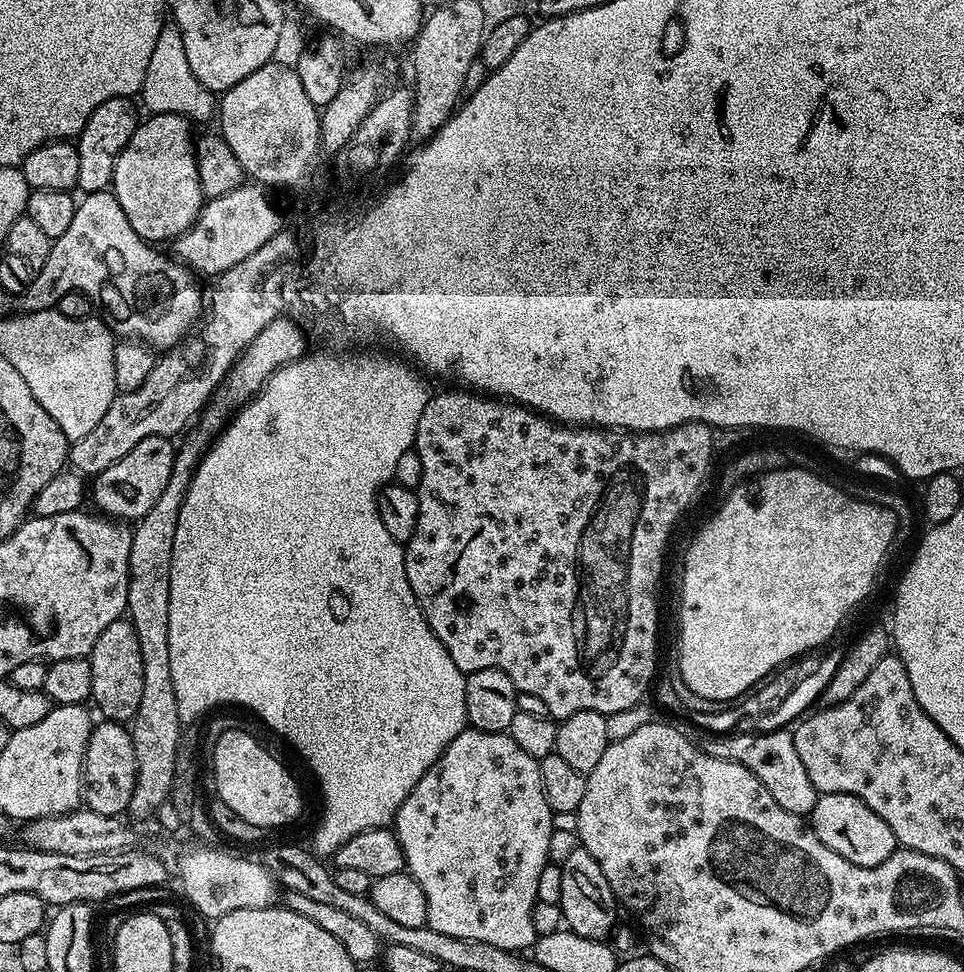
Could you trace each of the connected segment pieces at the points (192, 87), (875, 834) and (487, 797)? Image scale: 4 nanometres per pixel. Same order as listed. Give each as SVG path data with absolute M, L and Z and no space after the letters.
M166 26L158 34L158 42L154 46L154 54L150 54L150 66L146 68L146 78L142 82L138 93L139 99L144 99L144 104L149 109L149 113L169 112L185 116L190 122L196 120L208 120L217 115L218 96L211 92L198 78L194 78L194 70L190 70L190 62L186 62L186 46L182 46L182 34L174 26Z
M825 792L817 795L816 805L810 813L810 827L825 846L834 850L834 854L842 854L842 858L854 866L873 868L898 851L894 830L890 830L890 826L886 826L886 822L882 822L882 818L854 794Z
M471 726L465 727L464 732L458 734L458 738L450 742L450 746L446 746L438 762L434 762L434 766L430 766L430 770L422 774L418 786L410 790L406 802L402 802L402 806L397 810L394 821L394 831L402 846L405 869L416 879L418 886L422 886L422 894L426 894L427 927L438 930L438 934L450 934L450 938L470 938L486 942L490 946L498 946L507 952L520 954L531 949L538 935L536 924L532 921L532 911L538 908L536 899L538 880L542 870L550 862L551 856L548 855L552 852L552 819L554 819L552 807L546 802L546 794L542 790L540 762L530 758L530 754L526 754L526 750L521 750L518 742L514 742L514 738L505 733L483 732Z

